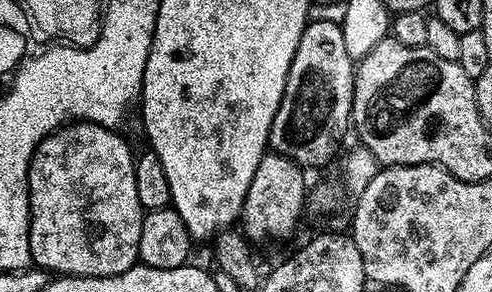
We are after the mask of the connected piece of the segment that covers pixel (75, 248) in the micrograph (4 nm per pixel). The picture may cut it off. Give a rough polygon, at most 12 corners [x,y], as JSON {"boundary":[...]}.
{"boundary":[[64,124],[29,166],[29,250],[59,276],[139,260],[136,157]]}

